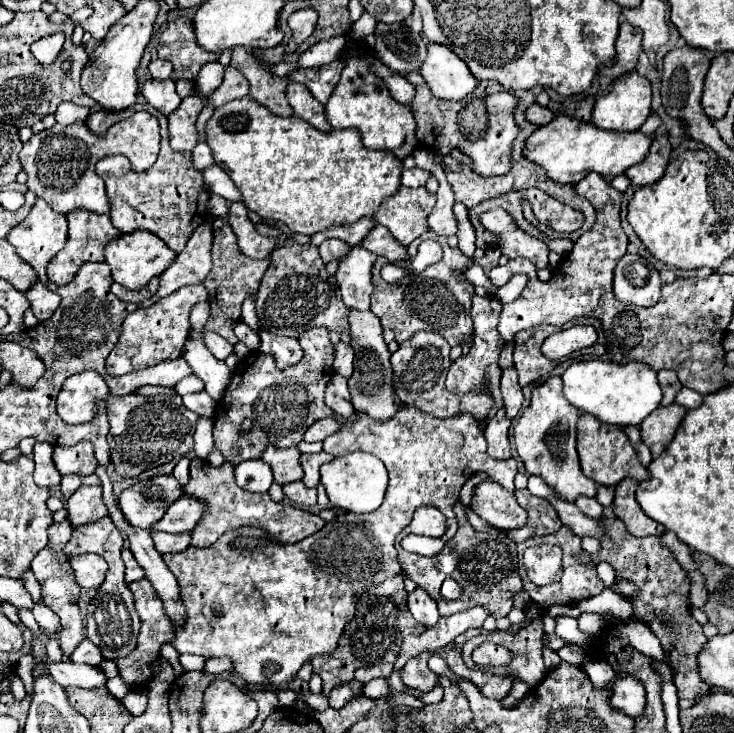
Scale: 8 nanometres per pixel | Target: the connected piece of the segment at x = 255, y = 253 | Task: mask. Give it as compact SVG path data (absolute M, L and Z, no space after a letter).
M242 202L230 204L230 214L228 214L228 224L232 226L240 252L246 254L248 258L268 258L270 252L276 246L276 238L266 238L258 234L254 228L252 220L248 218L248 210Z

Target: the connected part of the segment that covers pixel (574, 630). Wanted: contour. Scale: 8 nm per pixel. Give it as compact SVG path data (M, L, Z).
M562 614L562 616L556 616L554 620L556 620L555 634L562 638L562 640L574 644L580 642L584 648L592 644L594 636L584 636L584 634L578 630L578 624L574 622L574 618Z

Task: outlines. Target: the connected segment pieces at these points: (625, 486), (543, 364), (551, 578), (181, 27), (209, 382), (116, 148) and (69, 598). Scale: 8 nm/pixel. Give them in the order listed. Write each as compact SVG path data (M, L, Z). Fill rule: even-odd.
M624 478L616 488L614 496L614 514L626 524L626 530L632 536L660 536L664 532L664 526L648 518L642 508L638 506L634 492L636 492L638 482L632 478Z
M536 332L536 336L514 338L514 368L520 376L520 386L528 386L538 378L550 374L558 362L548 360L542 352L542 340L552 332Z
M549 543L527 548L522 562L528 578L538 586L557 581L563 571L562 556L561 548Z
M178 16L168 22L160 32L160 40L156 46L160 58L170 60L174 66L172 80L194 80L200 66L206 62L216 62L218 52L208 52L196 42L194 22L190 16Z
M192 332L184 344L182 358L190 364L194 374L204 382L206 392L210 394L212 400L222 400L226 386L230 384L232 370L222 362L216 360L208 348L202 342L202 334Z
M134 112L130 118L116 122L106 134L98 136L94 132L90 132L90 128L86 128L86 122L72 122L68 126L62 124L54 124L52 128L46 128L38 134L34 134L22 148L20 152L20 162L22 162L22 170L28 174L28 182L26 186L40 198L44 198L48 202L48 206L56 212L68 214L74 208L86 208L90 212L98 212L98 214L106 214L108 212L108 198L104 192L104 180L96 174L96 162L112 156L112 154L122 154L130 160L132 170L134 172L144 172L146 168L150 168L158 156L160 150L160 130L158 130L158 120L148 114L148 112Z
M64 520L60 524L50 524L48 526L48 544L32 560L32 572L34 572L36 580L40 582L42 600L60 618L60 630L56 632L56 640L60 644L64 656L70 656L74 652L74 648L86 638L84 626L82 626L82 614L80 614L80 608L78 608L80 586L74 580L74 570L72 570L70 560L68 560L70 556L64 552L64 546L68 544L70 534L72 534L72 526L68 524L68 520Z

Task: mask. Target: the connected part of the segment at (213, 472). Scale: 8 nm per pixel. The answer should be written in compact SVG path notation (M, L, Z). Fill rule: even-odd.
M194 458L190 464L190 482L182 488L186 496L204 500L208 506L200 518L200 522L192 530L192 546L196 548L208 548L212 542L220 538L226 530L240 528L240 526L258 526L262 528L272 542L276 544L294 544L300 542L320 528L324 528L324 520L318 514L304 512L296 506L284 504L284 502L272 502L268 494L254 494L248 490L242 490L234 480L234 466L224 462L220 468L214 468L206 460Z

